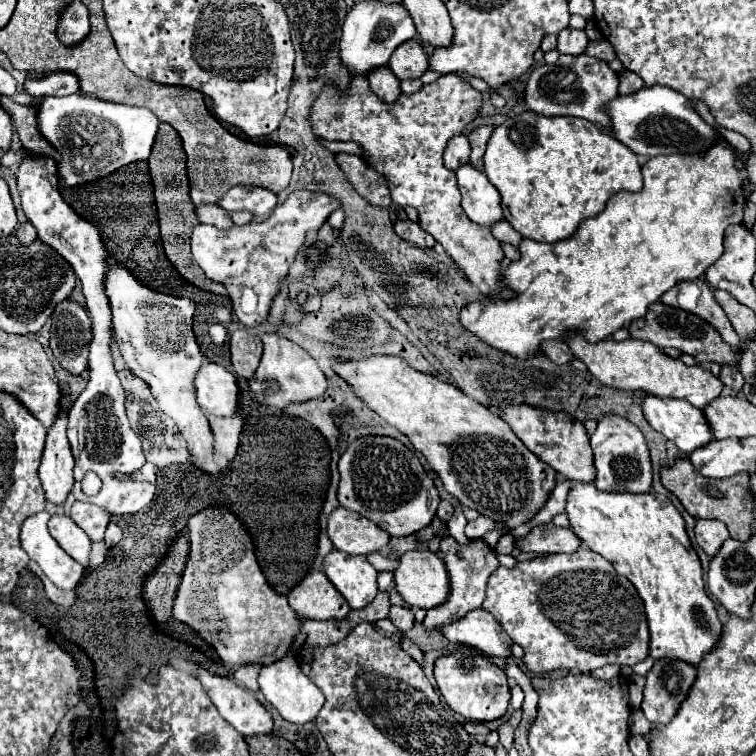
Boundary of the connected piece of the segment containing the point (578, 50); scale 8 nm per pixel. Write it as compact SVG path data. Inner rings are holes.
M565 28L559 32L559 44L557 50L561 54L571 54L571 56L579 56L585 52L589 44L589 38L585 34L585 30L573 30L573 28Z

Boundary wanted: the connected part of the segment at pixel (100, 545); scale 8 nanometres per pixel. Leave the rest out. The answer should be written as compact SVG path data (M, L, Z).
M95 542L93 550L91 550L91 556L89 556L89 568L97 568L99 564L103 564L105 552L107 552L105 542Z

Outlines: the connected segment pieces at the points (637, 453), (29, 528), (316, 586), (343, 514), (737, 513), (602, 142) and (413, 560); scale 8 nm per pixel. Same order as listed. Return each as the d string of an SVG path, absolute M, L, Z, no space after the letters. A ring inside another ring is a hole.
M615 412L605 414L599 420L597 430L591 434L591 448L593 448L595 468L597 468L597 476L595 476L593 484L599 490L631 492L631 494L651 492L653 468L651 468L651 460L649 460L649 448L647 448L645 436L627 418L621 418Z
M37 512L29 516L21 526L21 546L29 554L31 560L35 560L45 576L59 588L67 592L75 592L79 578L83 576L83 566L75 562L49 534L47 522L51 514L49 512Z
M311 570L289 592L287 598L289 598L289 606L299 616L311 620L333 620L333 618L341 620L351 610L345 598L341 598L339 590L319 570Z
M337 508L329 514L327 536L337 550L347 554L377 552L389 542L389 534L375 526L375 522L345 508Z
M687 456L677 458L673 466L661 468L661 482L663 486L679 498L683 508L693 516L693 518L715 518L721 520L731 538L735 540L747 540L751 534L751 524L753 524L753 498L749 494L749 476L745 472L729 476L729 478L707 478L693 470L691 460Z
M531 110L513 116L493 130L483 160L485 174L489 182L499 190L503 208L507 208L507 222L523 238L537 242L559 242L563 238L569 238L583 220L601 214L609 198L619 190L637 192L643 186L637 156L605 130L599 130L593 122L573 116L547 118Z
M425 550L405 552L395 570L395 590L411 608L435 608L449 594L449 576L441 556Z

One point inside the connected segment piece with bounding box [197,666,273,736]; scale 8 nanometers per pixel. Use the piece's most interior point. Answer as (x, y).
(238, 706)

